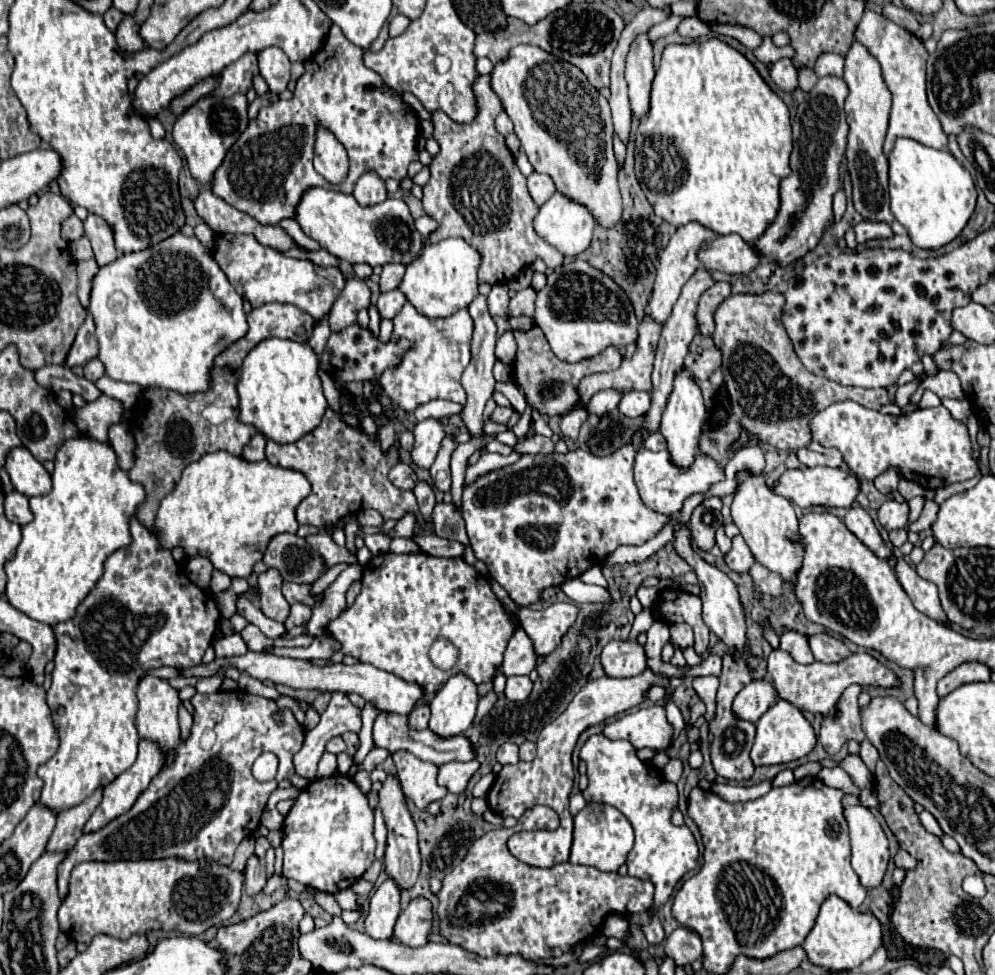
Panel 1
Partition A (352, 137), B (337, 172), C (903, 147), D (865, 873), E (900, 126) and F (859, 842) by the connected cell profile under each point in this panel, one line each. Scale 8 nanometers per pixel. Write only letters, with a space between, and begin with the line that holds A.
A
B
C
D F
E

